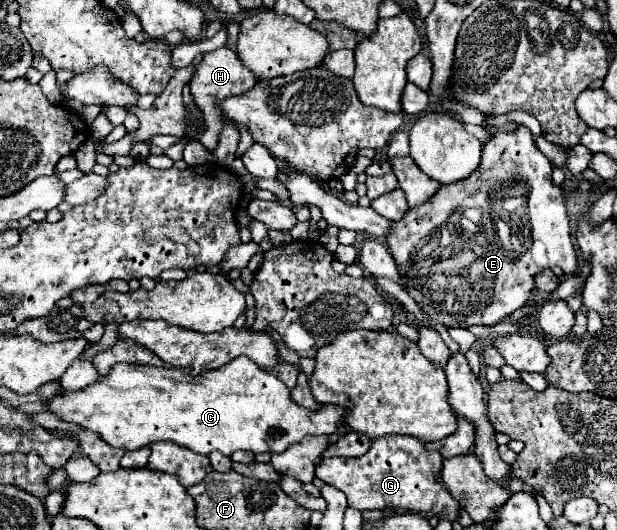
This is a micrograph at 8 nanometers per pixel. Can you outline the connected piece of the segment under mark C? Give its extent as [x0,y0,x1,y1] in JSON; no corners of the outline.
[47,357,345,457]

